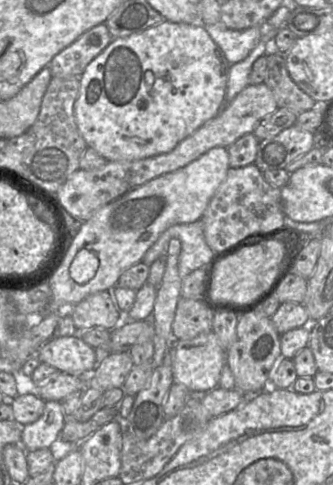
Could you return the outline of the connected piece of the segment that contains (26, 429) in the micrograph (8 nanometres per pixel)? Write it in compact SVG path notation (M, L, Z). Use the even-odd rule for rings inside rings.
M46 401L38 420L22 427L21 446L26 451L49 448L67 420L60 401Z

